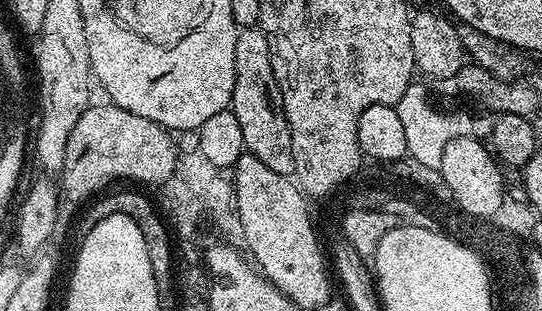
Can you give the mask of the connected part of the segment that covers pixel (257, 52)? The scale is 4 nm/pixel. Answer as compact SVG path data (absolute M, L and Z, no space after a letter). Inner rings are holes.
M259 26L241 27L236 32L234 93L230 109L234 117L238 117L245 152L258 157L258 161L274 169L274 173L291 176L294 157L290 145L290 125L286 121L278 81L274 77L274 65L270 65L270 45Z

